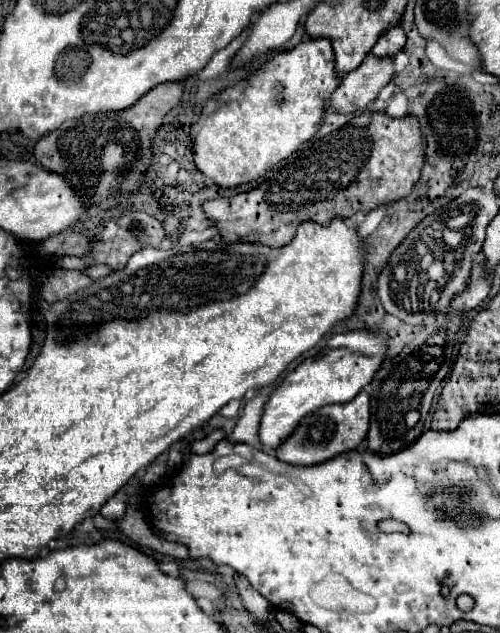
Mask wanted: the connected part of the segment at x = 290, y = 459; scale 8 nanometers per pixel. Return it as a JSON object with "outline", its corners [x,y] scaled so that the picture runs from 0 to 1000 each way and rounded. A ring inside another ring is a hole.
{"outline":[[[724,618],[696,637],[652,640],[628,649],[624,656],[608,659],[588,687],[576,690],[572,700],[564,700],[564,706],[552,709],[552,722],[580,735],[632,735],[668,719],[712,709],[732,694],[736,675],[740,675],[740,624]]]}

